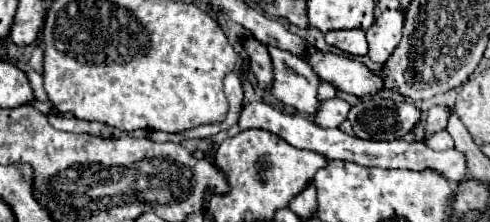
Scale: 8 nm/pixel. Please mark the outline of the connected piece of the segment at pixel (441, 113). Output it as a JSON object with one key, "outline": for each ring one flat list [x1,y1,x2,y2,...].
{"outline":[[433,106,427,112,427,124,425,124,425,138,431,138,433,134,437,134,439,130,445,130,447,124,447,108,445,106]]}

